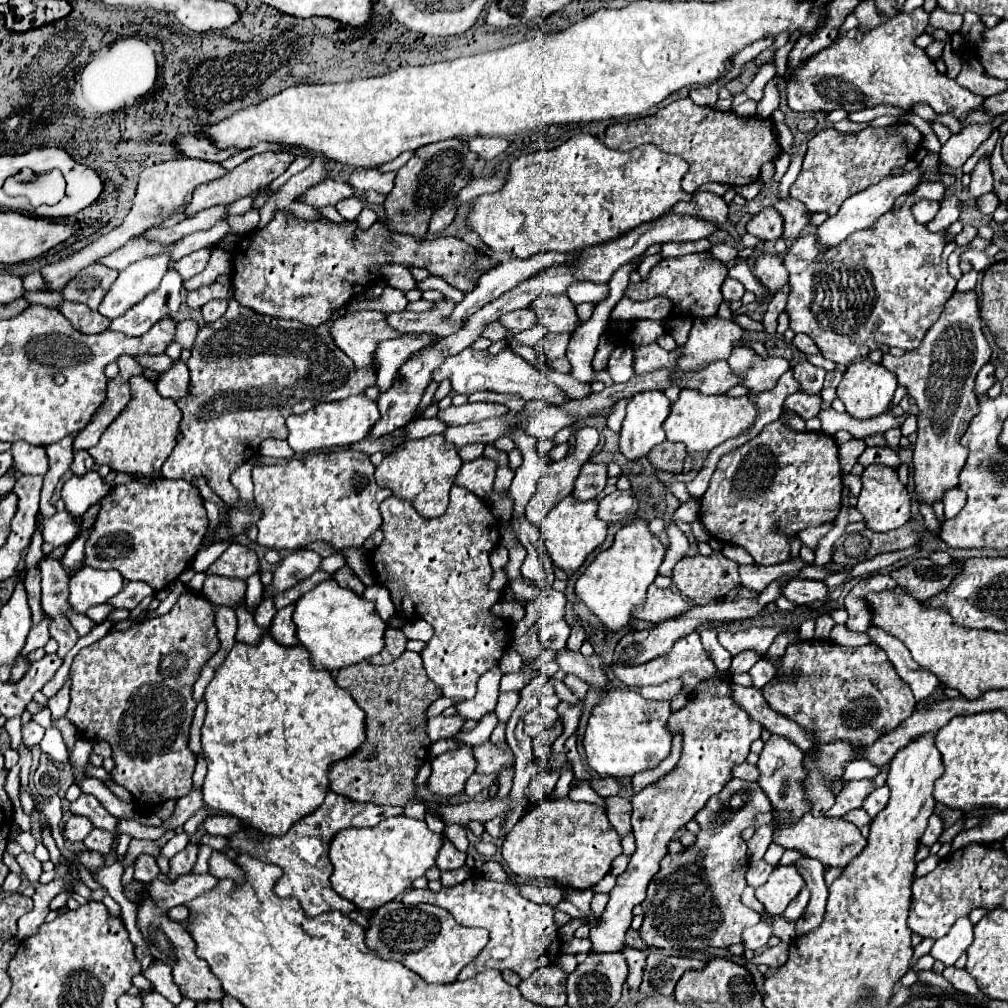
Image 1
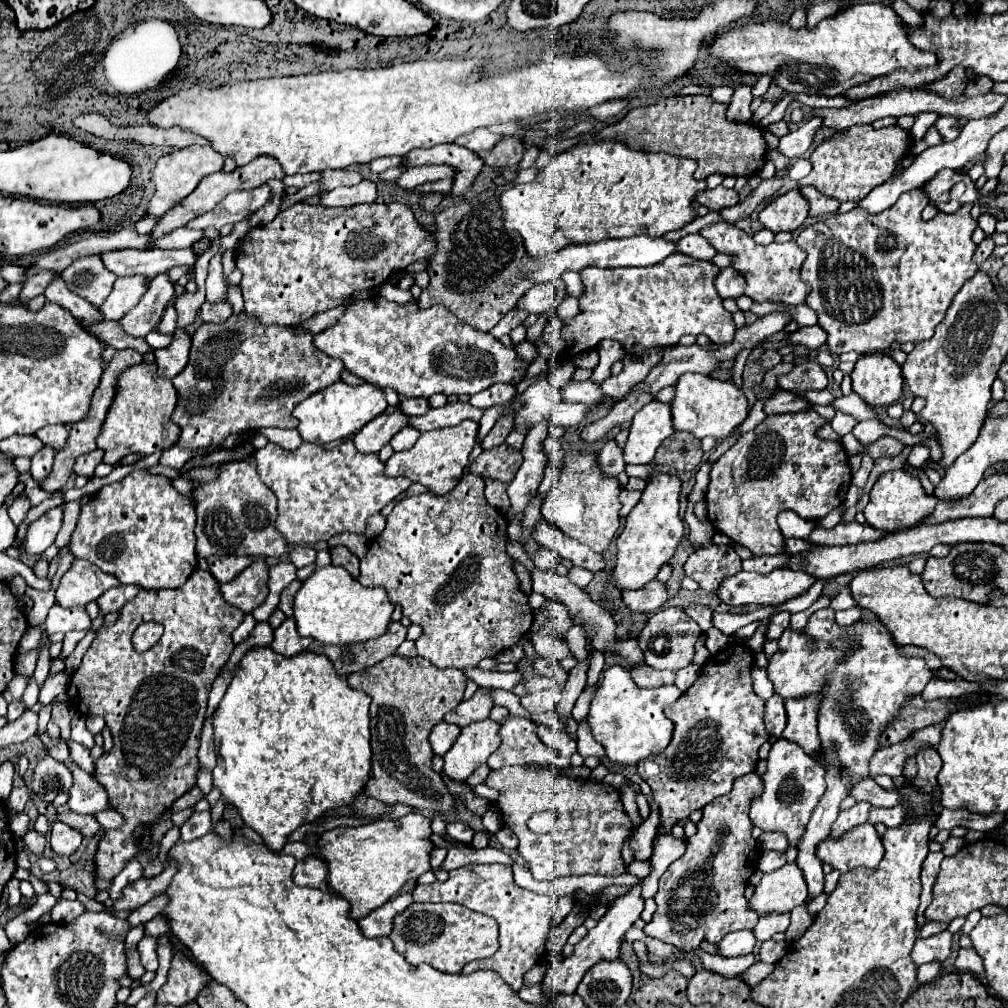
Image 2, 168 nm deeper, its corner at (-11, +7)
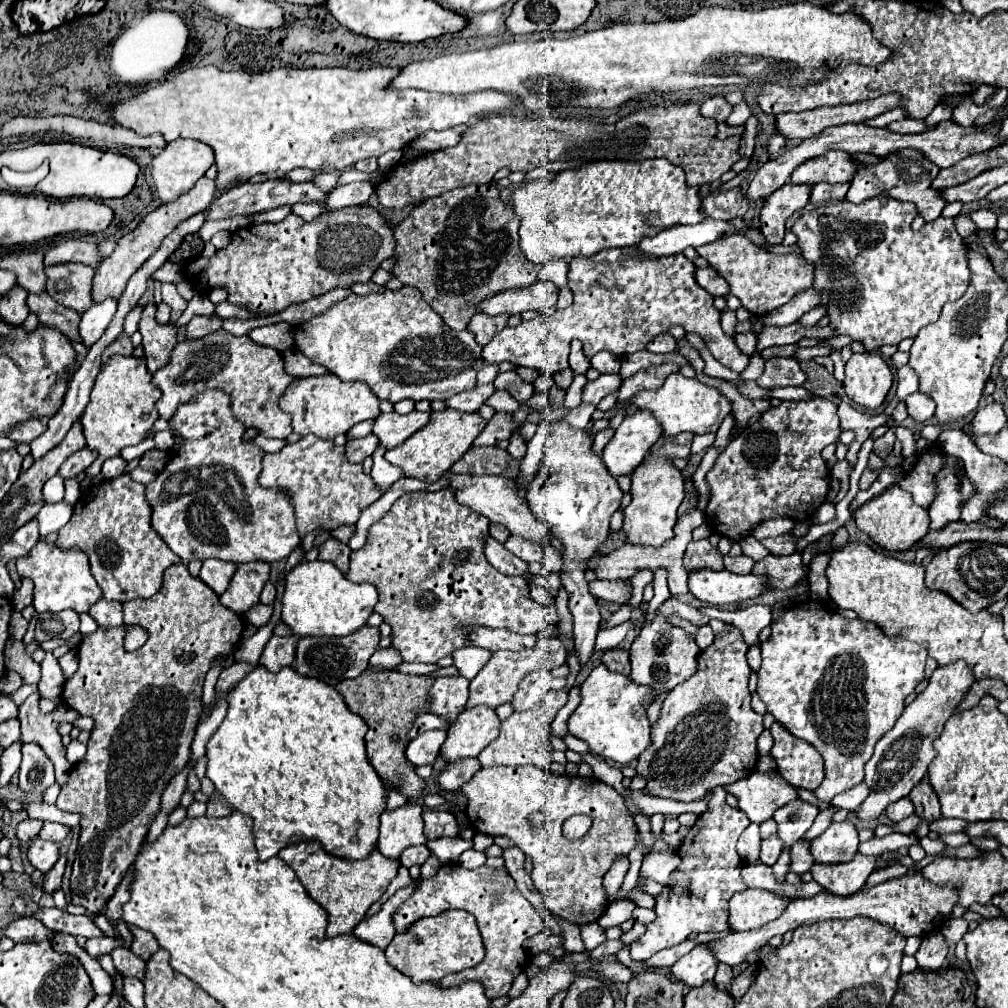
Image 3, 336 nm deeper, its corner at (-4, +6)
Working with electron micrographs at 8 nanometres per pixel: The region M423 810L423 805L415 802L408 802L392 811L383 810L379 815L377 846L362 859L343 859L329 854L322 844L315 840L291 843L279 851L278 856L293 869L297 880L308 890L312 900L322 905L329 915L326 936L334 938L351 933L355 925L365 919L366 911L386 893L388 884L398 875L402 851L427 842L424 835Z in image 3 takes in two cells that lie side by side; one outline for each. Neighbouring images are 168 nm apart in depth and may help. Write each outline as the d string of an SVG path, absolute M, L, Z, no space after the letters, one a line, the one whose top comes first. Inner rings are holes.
M408 802L394 810L383 810L379 815L379 852L386 857L400 858L404 849L410 846L424 845L423 805Z
M315 840L291 843L283 847L278 856L293 869L297 880L308 890L312 900L322 905L329 915L326 936L331 938L351 933L355 925L365 919L366 911L386 893L388 884L398 875L401 867L400 858L384 856L378 846L362 859L353 860L329 854Z

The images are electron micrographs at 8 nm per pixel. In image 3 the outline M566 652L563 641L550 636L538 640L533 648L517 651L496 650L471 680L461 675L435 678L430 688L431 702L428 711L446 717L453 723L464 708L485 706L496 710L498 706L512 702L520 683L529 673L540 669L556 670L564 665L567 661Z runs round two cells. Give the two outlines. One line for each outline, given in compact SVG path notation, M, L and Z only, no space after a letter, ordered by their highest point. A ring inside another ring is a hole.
M550 636L538 640L533 648L517 651L496 650L486 665L469 680L469 697L465 708L485 706L496 710L500 705L511 703L520 683L529 673L540 669L556 670L566 663L566 652L563 641Z
M460 676L435 678L430 688L428 711L455 722L469 697L469 680Z

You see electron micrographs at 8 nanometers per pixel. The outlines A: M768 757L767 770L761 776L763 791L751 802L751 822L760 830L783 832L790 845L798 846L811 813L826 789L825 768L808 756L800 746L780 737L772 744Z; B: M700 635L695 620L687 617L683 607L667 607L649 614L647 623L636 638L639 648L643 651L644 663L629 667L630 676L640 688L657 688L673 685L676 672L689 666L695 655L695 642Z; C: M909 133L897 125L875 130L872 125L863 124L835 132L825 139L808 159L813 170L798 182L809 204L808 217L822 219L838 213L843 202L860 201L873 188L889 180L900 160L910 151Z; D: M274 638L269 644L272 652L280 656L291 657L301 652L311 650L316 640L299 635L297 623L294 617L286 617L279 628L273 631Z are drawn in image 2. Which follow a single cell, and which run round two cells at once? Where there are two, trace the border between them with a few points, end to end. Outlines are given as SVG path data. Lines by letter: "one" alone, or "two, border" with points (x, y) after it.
A: one
B: two, border (644, 663), (656, 669), (667, 669), (675, 672)
C: two, border (800, 187), (812, 185), (826, 195), (836, 198), (841, 203)
D: one

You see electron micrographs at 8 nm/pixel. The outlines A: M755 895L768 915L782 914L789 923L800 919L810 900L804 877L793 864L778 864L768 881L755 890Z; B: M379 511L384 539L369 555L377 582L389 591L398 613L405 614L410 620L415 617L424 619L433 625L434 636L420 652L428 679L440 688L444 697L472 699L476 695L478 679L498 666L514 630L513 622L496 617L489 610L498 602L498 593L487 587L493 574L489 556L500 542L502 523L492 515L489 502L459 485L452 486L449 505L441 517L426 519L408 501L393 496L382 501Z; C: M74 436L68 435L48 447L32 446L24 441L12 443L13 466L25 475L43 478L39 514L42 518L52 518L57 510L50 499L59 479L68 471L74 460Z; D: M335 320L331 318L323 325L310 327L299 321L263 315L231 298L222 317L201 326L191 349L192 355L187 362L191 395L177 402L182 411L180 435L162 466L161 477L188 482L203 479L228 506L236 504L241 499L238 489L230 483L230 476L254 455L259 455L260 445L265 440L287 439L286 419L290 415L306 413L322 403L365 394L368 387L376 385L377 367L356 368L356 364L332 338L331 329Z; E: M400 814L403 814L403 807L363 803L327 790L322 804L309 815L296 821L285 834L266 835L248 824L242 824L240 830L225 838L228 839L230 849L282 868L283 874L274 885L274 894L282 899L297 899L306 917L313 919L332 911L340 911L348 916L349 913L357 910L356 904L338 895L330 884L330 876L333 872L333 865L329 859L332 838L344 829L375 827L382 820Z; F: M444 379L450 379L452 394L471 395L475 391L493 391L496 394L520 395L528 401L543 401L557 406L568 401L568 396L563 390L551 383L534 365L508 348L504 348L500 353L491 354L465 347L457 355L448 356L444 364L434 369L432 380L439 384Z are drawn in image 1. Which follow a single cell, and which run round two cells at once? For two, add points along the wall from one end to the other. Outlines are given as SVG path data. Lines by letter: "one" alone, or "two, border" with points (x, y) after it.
A: two, border (805, 885), (793, 899), (781, 913)
B: one
C: two, border (45, 448), (48, 469), (43, 478)
D: one
E: one
F: one

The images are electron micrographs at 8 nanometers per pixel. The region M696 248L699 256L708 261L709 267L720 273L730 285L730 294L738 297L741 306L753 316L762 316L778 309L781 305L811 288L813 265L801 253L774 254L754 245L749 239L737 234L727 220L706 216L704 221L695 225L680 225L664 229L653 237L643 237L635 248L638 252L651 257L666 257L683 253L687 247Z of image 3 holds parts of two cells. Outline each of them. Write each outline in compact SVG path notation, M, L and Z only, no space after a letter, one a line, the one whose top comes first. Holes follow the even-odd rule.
M706 216L704 221L695 225L680 225L664 229L653 237L643 237L635 248L638 252L651 257L666 257L683 253L687 247L699 248L712 244L721 236L736 234L727 220Z
M741 234L721 236L712 244L696 248L696 252L708 261L709 267L724 277L730 285L730 294L738 297L741 306L748 309L753 316L762 316L780 308L797 293L812 286L815 269L801 253L774 254L754 245Z

